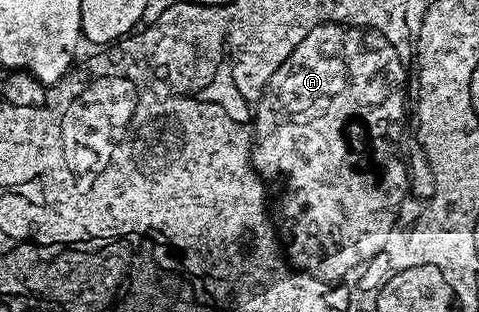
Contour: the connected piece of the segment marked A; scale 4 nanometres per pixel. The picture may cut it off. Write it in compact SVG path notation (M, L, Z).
M321 22L316 28L306 31L306 35L290 50L288 60L272 72L266 81L256 103L258 115L252 121L252 149L250 161L263 179L282 177L286 181L286 191L282 194L282 218L290 225L290 254L288 262L291 267L302 272L309 272L315 278L333 284L337 278L345 276L357 266L365 267L388 244L390 233L398 221L398 211L408 197L408 166L398 155L398 141L402 138L402 121L408 118L408 71L400 60L398 49L378 30L364 26L344 26L341 22Z

